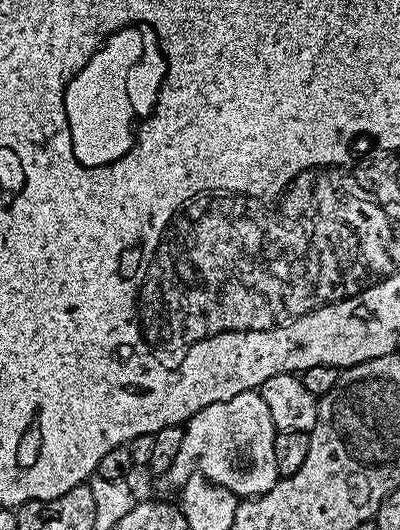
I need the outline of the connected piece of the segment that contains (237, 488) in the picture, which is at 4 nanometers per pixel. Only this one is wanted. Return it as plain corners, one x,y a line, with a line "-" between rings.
260,390
235,393
235,397
227,401
215,401
215,405
207,405
207,409
192,415
189,422
184,424
184,429
183,445
179,445
179,453
175,453
171,469
163,476
164,482
169,482
173,489
180,489
195,473
223,485
238,497
265,495
277,483
279,476
275,469
275,437
278,429
271,421
271,412
267,410

